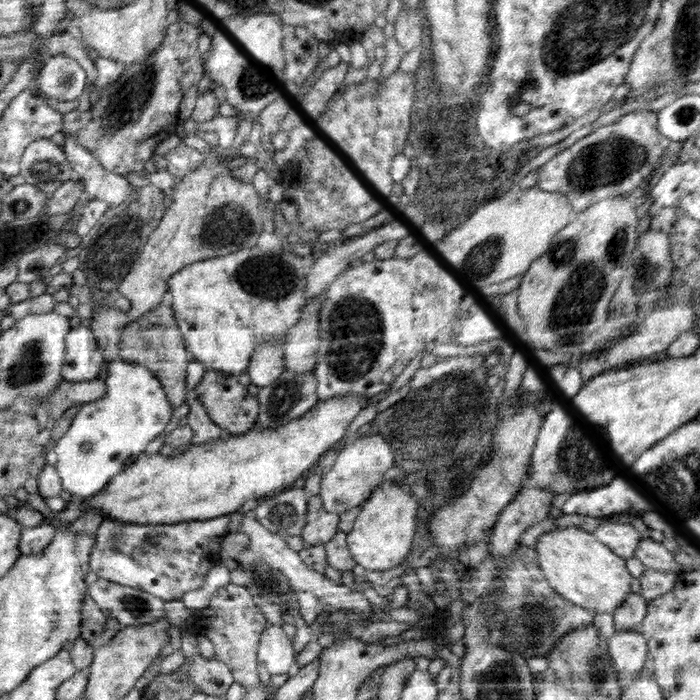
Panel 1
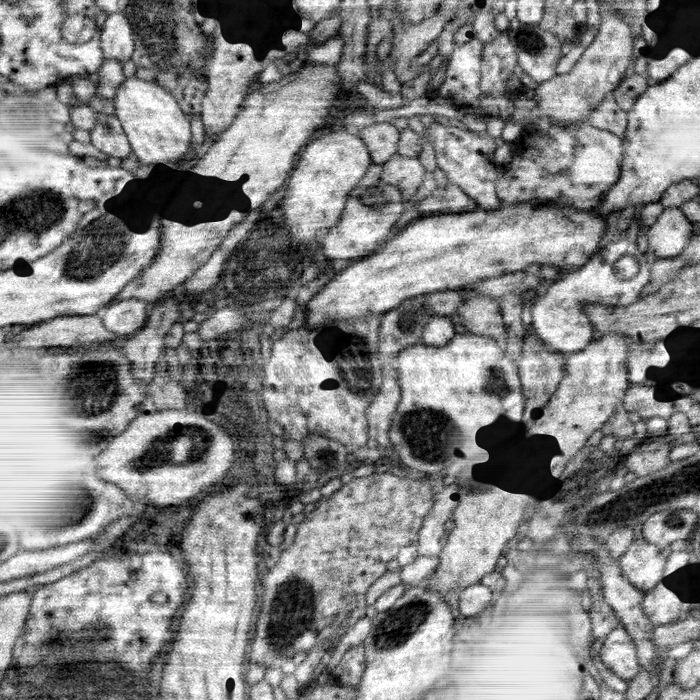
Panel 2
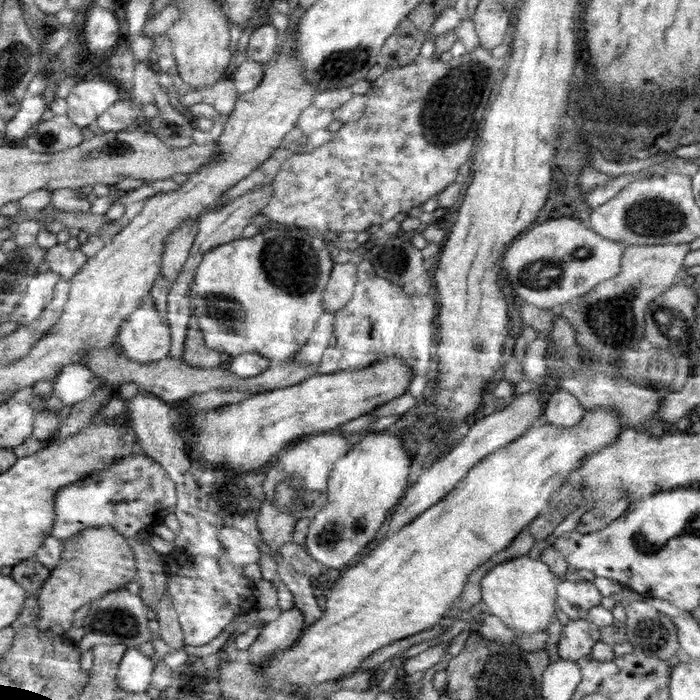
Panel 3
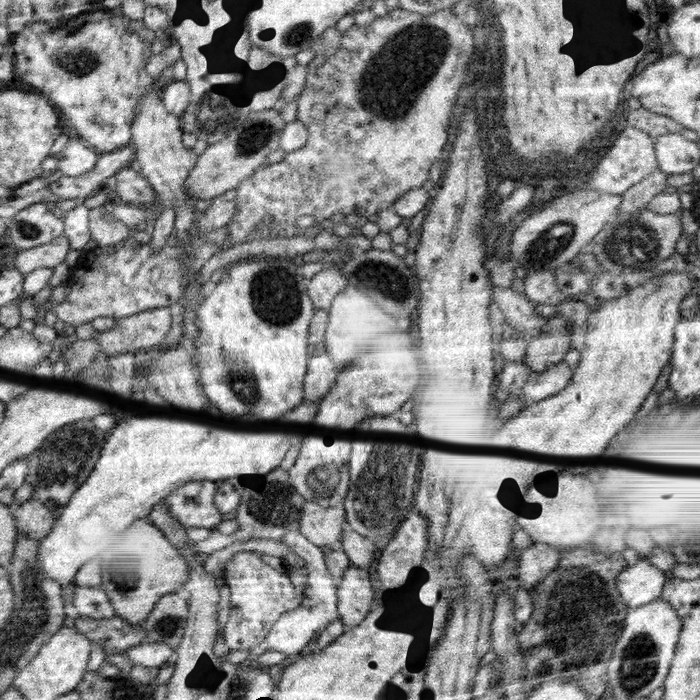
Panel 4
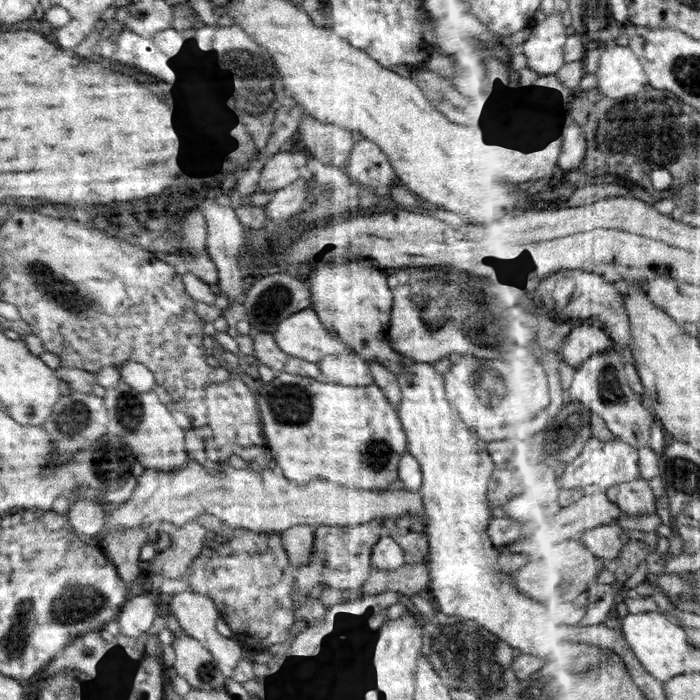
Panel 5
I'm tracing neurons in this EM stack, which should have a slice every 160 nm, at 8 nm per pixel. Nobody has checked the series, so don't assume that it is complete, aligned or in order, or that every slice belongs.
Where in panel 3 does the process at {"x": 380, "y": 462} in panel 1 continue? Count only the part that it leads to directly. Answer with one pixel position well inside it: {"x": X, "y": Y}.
{"x": 297, "y": 483}

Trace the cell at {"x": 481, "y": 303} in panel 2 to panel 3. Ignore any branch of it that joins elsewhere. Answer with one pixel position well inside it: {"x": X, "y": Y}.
{"x": 196, "y": 353}

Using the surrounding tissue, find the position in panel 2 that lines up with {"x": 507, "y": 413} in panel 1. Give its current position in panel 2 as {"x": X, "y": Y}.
{"x": 197, "y": 266}

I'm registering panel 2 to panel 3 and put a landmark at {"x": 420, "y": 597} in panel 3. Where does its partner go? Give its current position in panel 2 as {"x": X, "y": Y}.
{"x": 251, "y": 123}

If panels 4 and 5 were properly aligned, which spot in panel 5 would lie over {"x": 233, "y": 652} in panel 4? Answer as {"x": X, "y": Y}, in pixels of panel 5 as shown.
{"x": 654, "y": 482}

